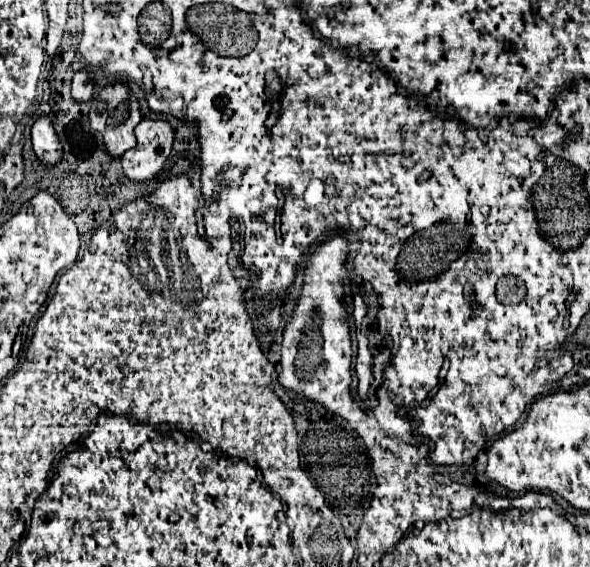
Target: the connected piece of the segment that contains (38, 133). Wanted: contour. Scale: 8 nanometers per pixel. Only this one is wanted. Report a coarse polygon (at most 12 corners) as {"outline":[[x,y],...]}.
{"outline":[[47,116],[31,128],[33,150],[45,164],[57,164],[63,148]]}

